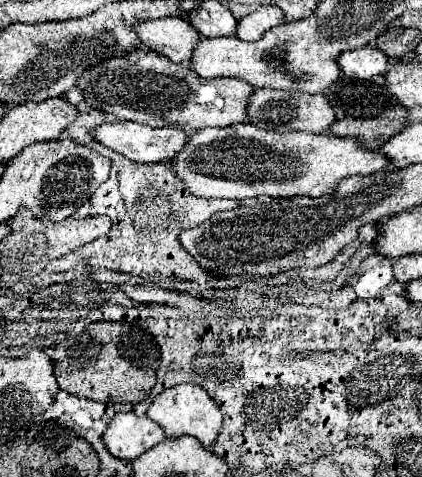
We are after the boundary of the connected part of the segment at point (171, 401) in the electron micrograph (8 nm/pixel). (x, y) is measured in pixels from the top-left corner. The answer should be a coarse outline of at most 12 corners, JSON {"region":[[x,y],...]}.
{"region":[[179,384],[149,404],[169,438],[211,448],[223,416],[201,386]]}

